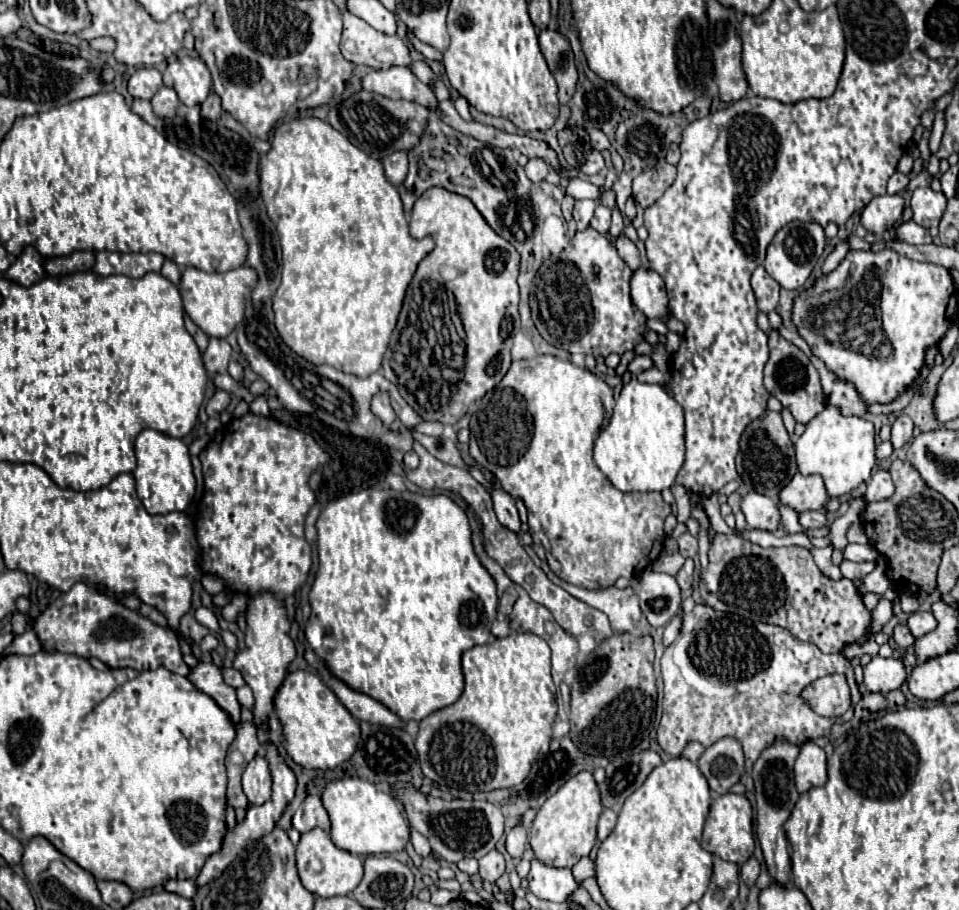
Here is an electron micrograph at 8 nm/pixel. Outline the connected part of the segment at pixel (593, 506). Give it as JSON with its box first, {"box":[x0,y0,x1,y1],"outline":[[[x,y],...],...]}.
{"box":[469,354,671,590],"outline":[[[541,354],[541,356],[535,356],[531,360],[517,360],[517,362],[513,362],[509,372],[499,382],[499,386],[493,392],[489,392],[483,400],[479,400],[479,404],[473,404],[471,410],[469,410],[469,416],[471,416],[471,442],[469,442],[469,450],[471,450],[473,460],[483,470],[491,472],[507,494],[511,494],[515,500],[523,500],[525,502],[527,512],[529,512],[529,532],[533,536],[533,542],[541,544],[547,550],[547,564],[551,566],[551,570],[561,580],[565,580],[569,584],[575,584],[579,588],[585,588],[585,590],[611,588],[617,578],[621,578],[621,576],[637,576],[649,564],[653,564],[653,560],[657,560],[657,556],[663,550],[663,540],[665,540],[663,522],[671,514],[671,506],[667,502],[663,502],[659,492],[645,492],[645,494],[631,492],[631,494],[623,494],[617,488],[613,488],[613,484],[605,478],[605,474],[593,462],[593,442],[599,436],[599,430],[603,426],[607,408],[613,406],[613,404],[615,404],[613,390],[601,378],[597,378],[593,372],[589,372],[587,368],[579,368],[579,366],[571,364],[570,359]]]}

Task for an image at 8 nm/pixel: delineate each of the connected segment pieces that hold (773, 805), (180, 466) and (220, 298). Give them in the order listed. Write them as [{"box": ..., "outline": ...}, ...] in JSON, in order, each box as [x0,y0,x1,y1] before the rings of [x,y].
[{"box":[753,738,799,884],"outline":[[[775,738],[775,742],[761,752],[761,756],[757,758],[757,762],[753,766],[755,798],[757,798],[757,838],[759,838],[759,844],[763,848],[763,856],[765,856],[765,862],[767,862],[771,878],[777,880],[777,882],[781,882],[781,884],[787,884],[789,882],[789,874],[791,874],[791,860],[789,860],[789,852],[787,852],[787,838],[783,836],[783,822],[789,818],[791,808],[799,800],[799,794],[797,794],[795,784],[791,780],[791,776],[793,776],[793,764],[795,764],[797,754],[799,754],[799,746],[797,744],[791,744],[785,738]]]},{"box":[133,428,195,514],"outline":[[[145,428],[135,440],[137,468],[133,472],[137,482],[137,494],[149,514],[183,512],[195,494],[195,476],[191,466],[189,448],[181,438],[167,436],[159,430]]]},{"box":[181,266,255,338],"outline":[[[241,266],[229,272],[203,272],[197,268],[183,268],[181,272],[181,298],[185,312],[189,318],[211,338],[227,338],[235,330],[235,326],[243,320],[245,296],[251,294],[255,286],[255,270],[249,266]]]}]

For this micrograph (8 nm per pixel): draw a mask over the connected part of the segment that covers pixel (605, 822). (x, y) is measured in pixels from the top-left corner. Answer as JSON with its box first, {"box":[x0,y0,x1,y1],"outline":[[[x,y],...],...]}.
{"box":[597,810,617,842],"outline":[[[603,810],[601,818],[599,818],[599,826],[597,826],[597,838],[603,842],[611,834],[615,824],[617,824],[617,814],[611,810]]]}

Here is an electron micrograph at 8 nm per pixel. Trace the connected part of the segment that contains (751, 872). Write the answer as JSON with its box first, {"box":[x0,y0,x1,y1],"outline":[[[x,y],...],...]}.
{"box":[741,856,761,886],"outline":[[[751,856],[751,858],[743,864],[743,868],[741,868],[741,878],[743,878],[743,882],[745,882],[747,886],[753,886],[755,880],[757,880],[757,876],[759,876],[759,870],[761,870],[759,860],[757,860],[755,856]]]}

